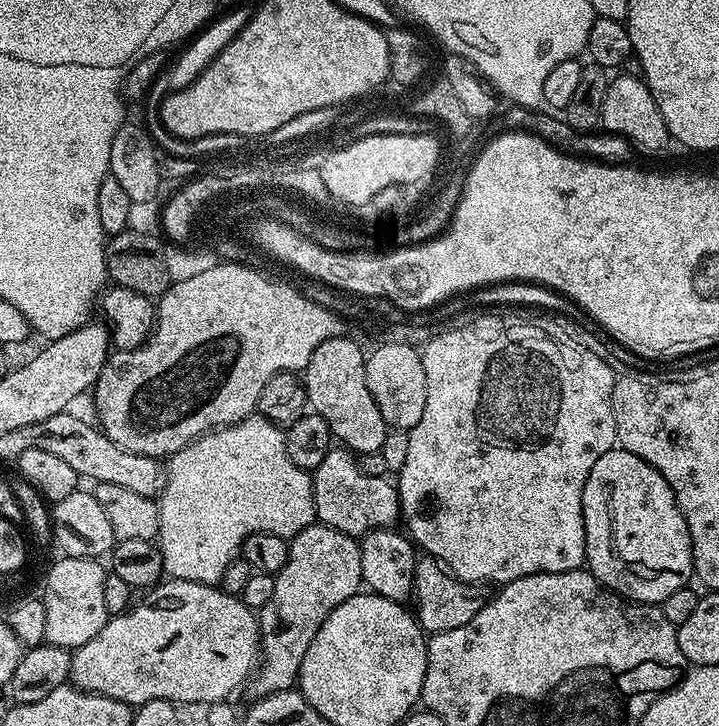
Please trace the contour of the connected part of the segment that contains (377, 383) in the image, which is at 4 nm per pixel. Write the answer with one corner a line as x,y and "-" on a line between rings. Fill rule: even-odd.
377,343
373,352
367,353
364,365
366,366
366,386
370,386
370,394
382,410
382,418
392,430
411,430
418,426
422,419
422,410
426,410
426,370
422,366
422,352
419,347
410,345
388,345

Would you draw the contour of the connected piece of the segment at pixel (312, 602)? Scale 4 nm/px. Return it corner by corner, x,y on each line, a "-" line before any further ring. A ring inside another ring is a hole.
319,522
306,526
306,530
288,540
286,566
275,573
275,578
274,595
258,612
262,659
250,680
250,688
256,691
257,697
268,696
271,692
287,692
297,683
302,658
306,650
310,650
310,642
314,642
314,634
318,634
322,622
326,622
326,618
338,605
361,591
362,554
357,537
347,536
342,534
342,530
334,530

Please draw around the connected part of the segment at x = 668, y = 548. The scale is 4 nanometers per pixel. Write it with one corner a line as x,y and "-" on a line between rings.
619,446
602,454
602,458
594,462
590,478
586,478
582,510
586,534
586,568
608,591
623,596
626,600
660,606
666,598
670,598
670,594
674,594
674,590
685,587
693,579
692,543
686,518
682,518
680,507
666,478
662,478
658,470
642,462
642,458

